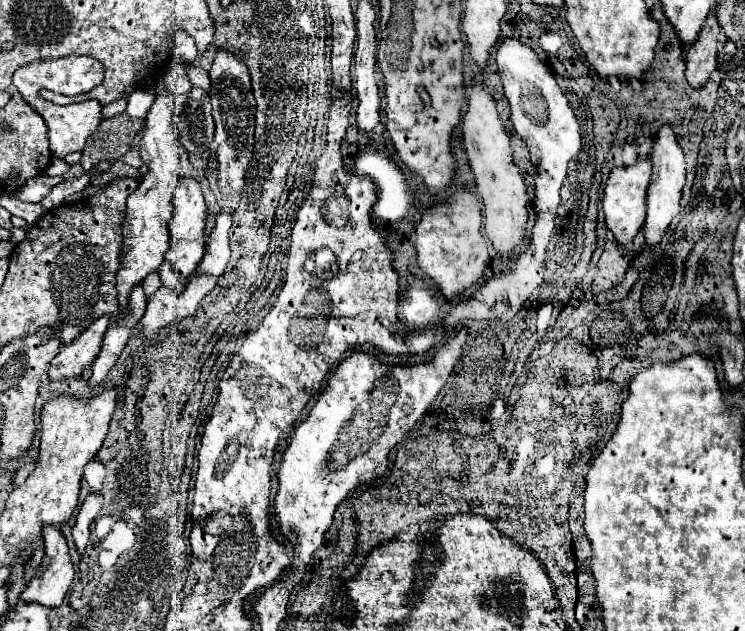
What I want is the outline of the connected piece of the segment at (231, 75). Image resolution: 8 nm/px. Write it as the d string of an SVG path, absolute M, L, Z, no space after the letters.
M219 48L209 70L211 104L215 118L215 156L219 158L219 190L225 196L237 194L245 182L245 170L253 156L253 128L255 128L255 98L247 64L227 48Z

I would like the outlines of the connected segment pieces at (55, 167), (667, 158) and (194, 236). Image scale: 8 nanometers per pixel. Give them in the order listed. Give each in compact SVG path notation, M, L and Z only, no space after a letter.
M53 157L51 158L51 162L49 162L49 166L46 169L46 174L54 177L54 176L62 176L70 169L71 165L64 162L62 159Z
M661 126L657 132L657 140L653 146L653 178L647 190L647 218L643 224L643 232L645 232L645 246L655 246L661 242L667 226L671 224L671 220L677 216L679 212L679 200L681 200L681 190L685 186L685 154L677 142L677 136L673 132L673 128Z
M179 178L175 198L173 198L173 214L169 218L169 232L171 232L171 246L165 254L167 260L173 262L173 270L181 276L183 282L195 272L197 264L201 262L205 254L205 238L203 238L203 226L205 226L205 216L207 216L207 206L199 188L199 182L193 178Z

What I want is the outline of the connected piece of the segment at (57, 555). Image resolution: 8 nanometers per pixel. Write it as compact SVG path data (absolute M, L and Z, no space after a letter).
M45 524L45 556L33 580L21 592L25 602L39 602L43 606L59 606L73 582L73 564L67 550L67 540L59 528Z

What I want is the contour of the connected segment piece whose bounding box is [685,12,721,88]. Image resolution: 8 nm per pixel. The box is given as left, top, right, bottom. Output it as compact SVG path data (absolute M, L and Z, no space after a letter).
M711 12L697 36L697 40L685 48L685 64L687 64L687 82L691 86L703 86L711 72L717 68L717 34L721 32L721 26L715 18L715 12Z

